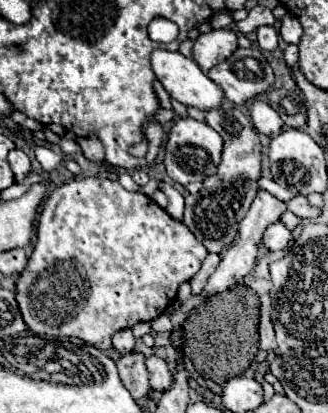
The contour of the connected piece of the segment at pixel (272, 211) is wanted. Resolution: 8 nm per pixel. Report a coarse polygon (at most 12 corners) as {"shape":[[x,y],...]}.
{"shape":[[259,191],[203,295],[221,293],[253,267],[265,229],[287,205]]}

